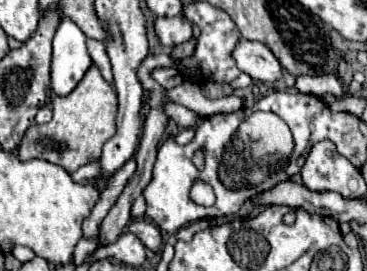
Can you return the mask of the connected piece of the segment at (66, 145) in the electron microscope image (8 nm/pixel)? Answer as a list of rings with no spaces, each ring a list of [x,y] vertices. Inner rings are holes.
[[[94,65],[84,75],[82,83],[78,83],[78,87],[70,95],[54,97],[54,101],[52,101],[52,109],[54,109],[52,121],[44,123],[44,125],[32,125],[26,131],[26,135],[22,139],[22,145],[18,149],[18,159],[20,161],[46,159],[50,163],[62,165],[68,173],[74,173],[78,167],[82,167],[82,165],[100,157],[102,145],[116,131],[116,125],[114,125],[116,107],[118,107],[118,99],[116,99],[114,87],[110,87],[102,79],[100,71]]]

